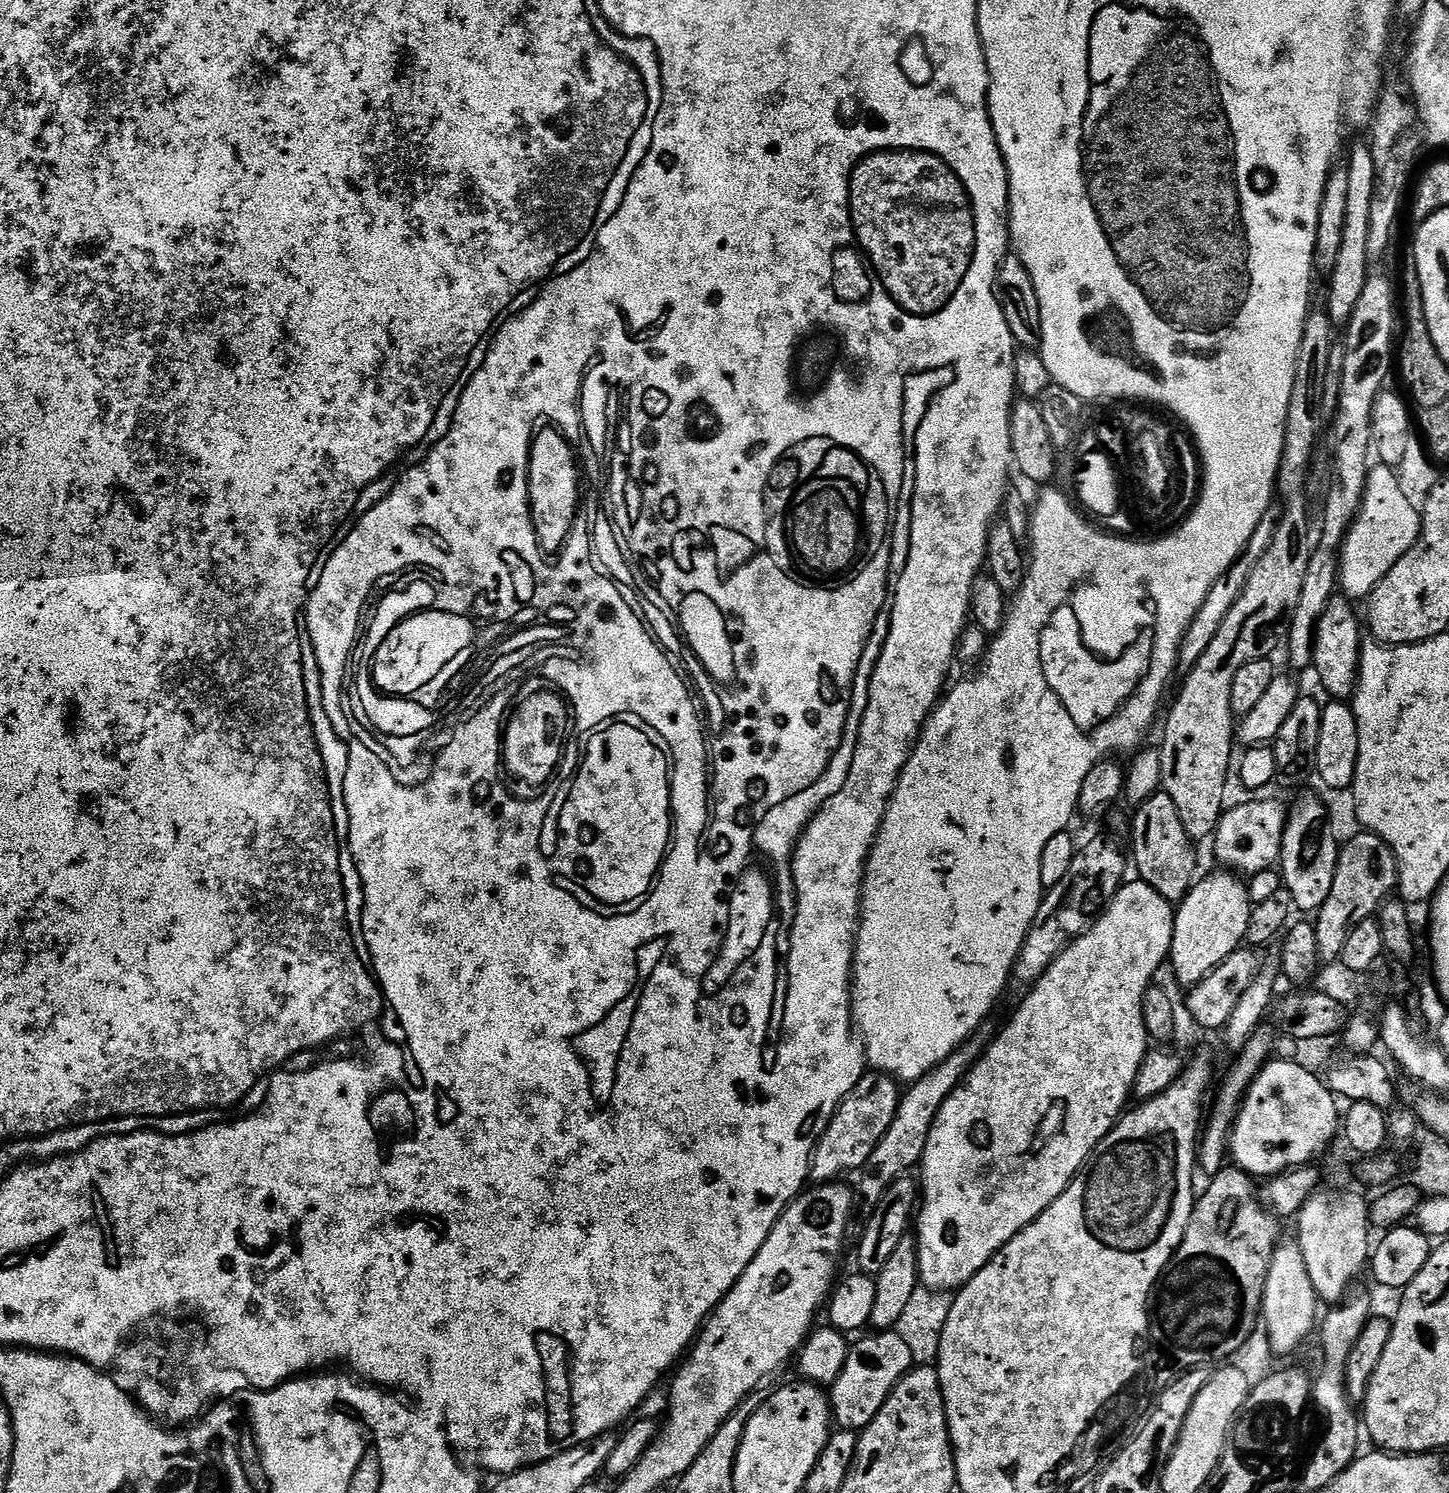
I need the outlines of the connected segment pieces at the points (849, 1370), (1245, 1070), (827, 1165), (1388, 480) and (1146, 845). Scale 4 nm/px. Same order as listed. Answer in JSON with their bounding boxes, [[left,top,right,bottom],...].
[[830,1330,914,1430],[1197,1030,1274,1177],[810,1070,901,1186],[1339,467,1422,598],[1130,790,1196,902]]

